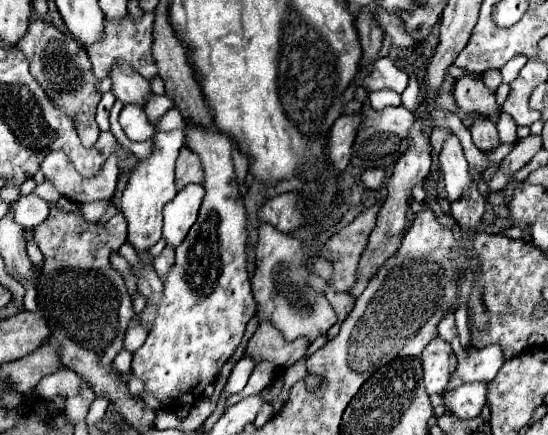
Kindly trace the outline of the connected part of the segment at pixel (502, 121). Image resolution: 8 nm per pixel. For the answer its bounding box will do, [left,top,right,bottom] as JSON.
[496,112,516,144]

